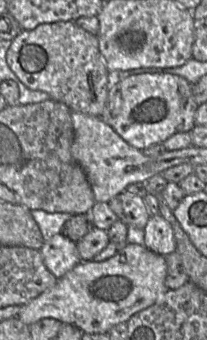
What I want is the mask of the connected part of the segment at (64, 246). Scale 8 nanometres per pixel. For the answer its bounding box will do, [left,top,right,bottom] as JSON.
[39,233,81,279]

